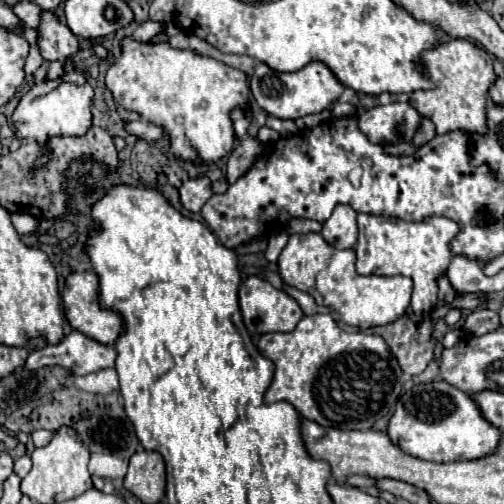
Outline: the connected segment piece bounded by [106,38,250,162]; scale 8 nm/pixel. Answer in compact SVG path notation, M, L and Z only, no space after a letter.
M130 38L122 40L122 52L106 74L106 86L114 94L114 100L126 110L138 112L142 118L156 126L174 126L176 122L184 128L184 136L198 158L204 162L216 162L224 158L234 148L234 128L230 120L230 110L234 106L246 106L250 88L248 76L224 62L218 62L208 56L198 56L190 50L176 50L168 42L134 42Z

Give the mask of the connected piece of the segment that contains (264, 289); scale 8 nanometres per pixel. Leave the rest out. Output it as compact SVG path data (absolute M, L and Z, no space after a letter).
M250 276L240 286L240 310L244 316L244 324L252 336L260 336L266 332L292 332L304 316L302 308L294 298L290 298L284 290L278 290L270 282L256 276Z

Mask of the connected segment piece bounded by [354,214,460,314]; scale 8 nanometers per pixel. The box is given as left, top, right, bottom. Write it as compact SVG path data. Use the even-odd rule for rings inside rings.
M358 214L358 228L360 236L354 246L356 250L356 272L358 274L376 274L376 276L410 276L414 280L414 292L412 292L412 310L414 314L422 314L424 310L430 312L438 302L438 274L446 272L452 254L450 254L450 240L460 232L458 224L444 216L432 216L422 222L406 222L394 216L374 216L374 214Z

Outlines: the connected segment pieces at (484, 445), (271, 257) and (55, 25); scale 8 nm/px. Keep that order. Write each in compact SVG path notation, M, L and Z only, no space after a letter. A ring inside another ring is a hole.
M434 380L430 384L416 384L398 398L396 412L388 424L388 436L410 456L432 462L458 462L494 454L502 432L484 418L470 394L454 388L446 380Z
M280 232L280 234L272 236L270 242L268 242L268 248L266 248L266 260L272 262L272 264L276 264L280 252L282 252L284 246L286 246L286 242L288 242L288 234L286 234L286 232Z
M52 12L42 14L42 24L38 30L38 46L44 60L66 62L68 58L74 58L78 54L78 38L66 24L56 20Z

